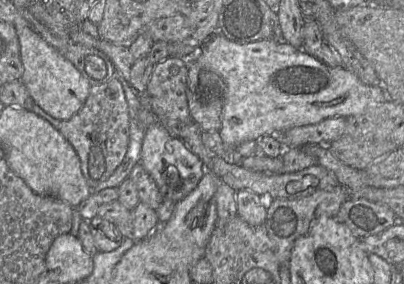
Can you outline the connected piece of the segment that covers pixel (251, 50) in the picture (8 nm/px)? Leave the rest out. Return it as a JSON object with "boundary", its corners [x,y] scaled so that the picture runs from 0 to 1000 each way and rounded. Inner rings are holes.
{"boundary":[[[545,113],[530,120],[480,197],[493,229],[540,261],[559,296],[550,387],[550,433],[540,461],[554,511],[552,560],[569,570],[572,539],[587,514],[636,496],[656,475],[686,475],[715,451],[782,437],[822,412],[864,415],[889,405],[958,352],[953,306],[913,303],[854,232],[814,236],[745,173],[708,151],[636,141],[606,155],[567,141]]]}

